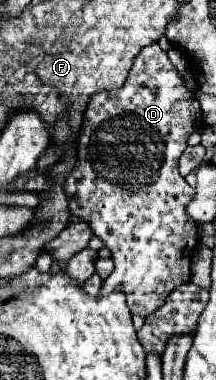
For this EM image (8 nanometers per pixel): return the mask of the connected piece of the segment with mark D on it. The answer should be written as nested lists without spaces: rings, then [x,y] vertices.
[[[154,41],[152,45],[148,45],[146,49],[140,49],[140,53],[134,57],[130,75],[126,79],[126,83],[120,89],[110,89],[110,91],[100,91],[94,93],[88,101],[88,109],[84,113],[84,121],[80,127],[80,135],[78,135],[78,161],[76,167],[72,169],[72,173],[68,175],[68,179],[64,181],[64,191],[70,203],[70,213],[82,221],[86,221],[92,229],[92,233],[96,237],[100,237],[104,241],[104,245],[110,249],[112,253],[112,261],[114,261],[114,271],[110,273],[110,277],[104,281],[102,285],[102,293],[100,295],[108,295],[112,291],[124,291],[126,299],[128,299],[128,307],[132,313],[138,313],[142,317],[154,313],[164,299],[168,297],[168,293],[172,289],[176,289],[182,283],[190,281],[190,265],[192,265],[192,255],[198,247],[198,225],[186,215],[186,205],[190,203],[190,199],[194,197],[194,189],[184,181],[184,177],[178,173],[178,159],[180,153],[186,149],[188,145],[188,137],[192,135],[192,131],[196,131],[200,127],[200,105],[194,99],[194,95],[188,91],[188,87],[184,85],[182,77],[178,75],[176,67],[170,63],[166,51]]]

